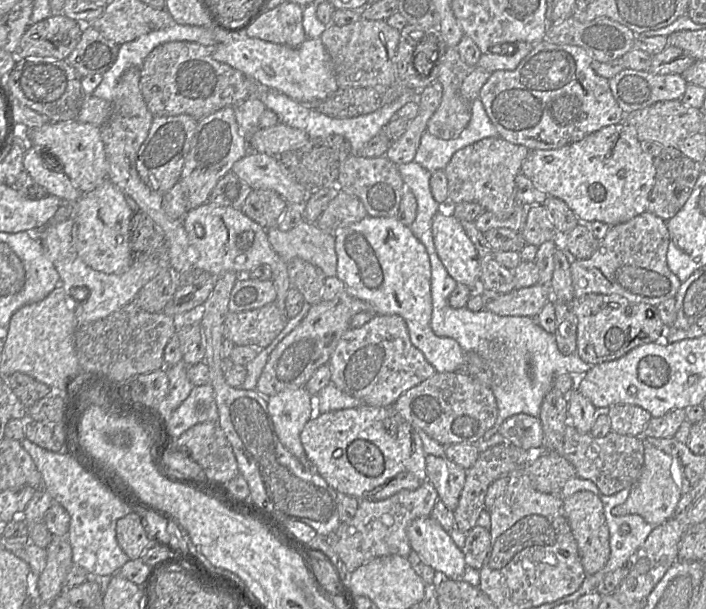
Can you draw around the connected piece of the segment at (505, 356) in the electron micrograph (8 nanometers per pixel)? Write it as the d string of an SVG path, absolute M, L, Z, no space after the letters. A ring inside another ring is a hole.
M415 161L398 165L404 183L417 200L417 216L410 229L427 249L431 263L432 316L431 328L439 337L453 338L465 353L476 353L486 360L492 370L491 389L498 405L498 416L494 426L482 439L488 441L498 433L501 424L511 416L526 414L538 417L545 395L552 389L555 378L570 374L581 377L591 366L577 354L564 355L557 346L554 333L546 332L535 317L498 315L485 308L474 312L467 307L453 308L449 296L457 286L441 262L433 239L433 217L443 206L433 197L430 188L431 172Z

